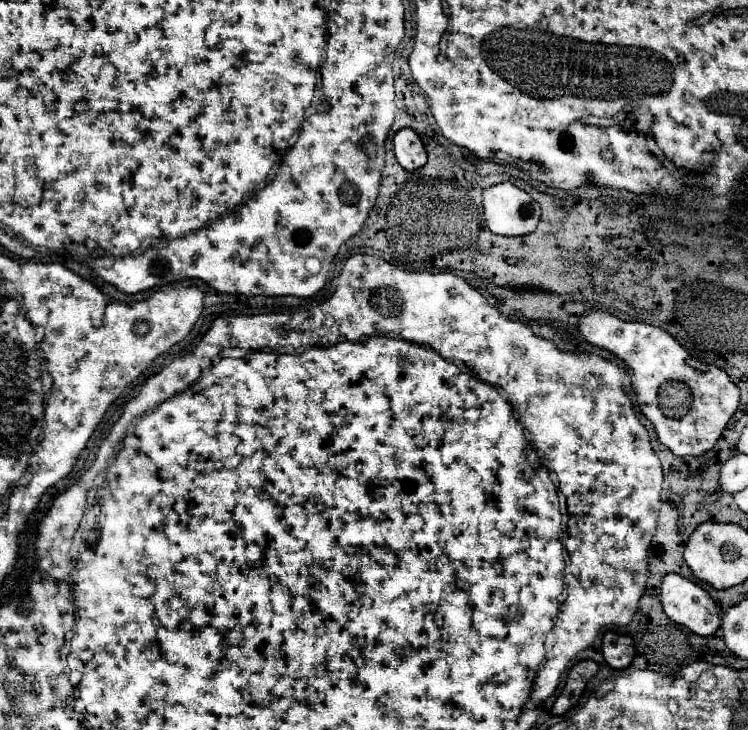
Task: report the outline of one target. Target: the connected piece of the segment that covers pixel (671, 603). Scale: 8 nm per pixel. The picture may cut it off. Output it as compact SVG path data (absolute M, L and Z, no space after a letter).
M677 573L663 577L661 603L669 619L691 629L695 635L709 637L721 625L719 609L713 597L703 587Z

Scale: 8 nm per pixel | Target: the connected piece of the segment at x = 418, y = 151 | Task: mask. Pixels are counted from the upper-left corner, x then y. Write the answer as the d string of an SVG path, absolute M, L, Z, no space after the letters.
M405 127L397 131L393 137L393 145L395 145L395 157L403 169L415 171L427 163L425 147L413 129Z

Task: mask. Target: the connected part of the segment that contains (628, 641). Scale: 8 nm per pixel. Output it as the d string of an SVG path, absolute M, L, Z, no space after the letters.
M607 631L603 637L603 657L613 669L625 669L635 657L633 639L615 631Z

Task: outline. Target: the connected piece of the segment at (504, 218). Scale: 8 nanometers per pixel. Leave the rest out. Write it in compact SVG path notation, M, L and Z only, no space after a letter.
M513 183L491 185L483 191L487 227L497 235L521 237L533 233L539 223L539 203Z

